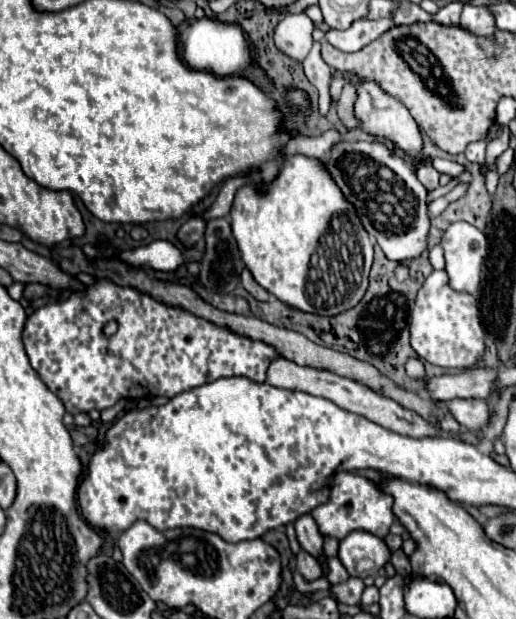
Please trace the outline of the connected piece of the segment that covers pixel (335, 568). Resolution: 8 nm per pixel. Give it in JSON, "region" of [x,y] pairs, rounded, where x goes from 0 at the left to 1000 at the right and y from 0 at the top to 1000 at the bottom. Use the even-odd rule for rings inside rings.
{"region":[[[655,900],[636,903],[636,939],[640,939],[643,945],[651,945],[651,942],[667,942],[667,939],[674,939],[674,935],[678,935],[678,929],[674,929],[674,922],[663,916],[663,910],[655,906]]]}

